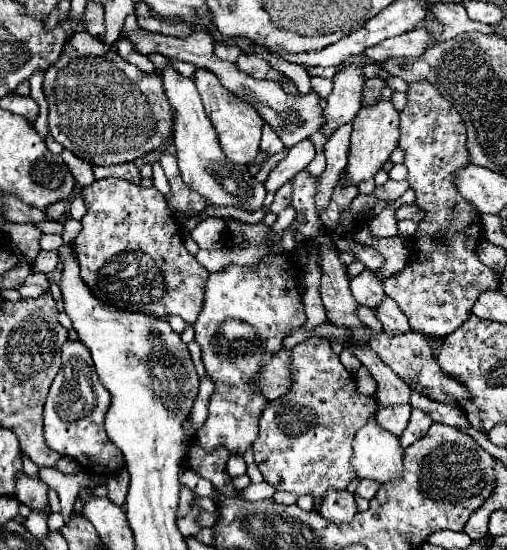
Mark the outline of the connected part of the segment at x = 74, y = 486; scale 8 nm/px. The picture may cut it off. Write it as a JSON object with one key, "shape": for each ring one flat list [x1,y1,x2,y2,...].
{"shape":[[40,468,38,478,48,484,50,488,54,488,60,496,61,513,64,522,68,522,70,514,73,514,74,502,78,498,78,492,83,486,97,486,105,485,107,480,102,480,100,476,86,476,84,472,78,474,62,474,56,468]]}

